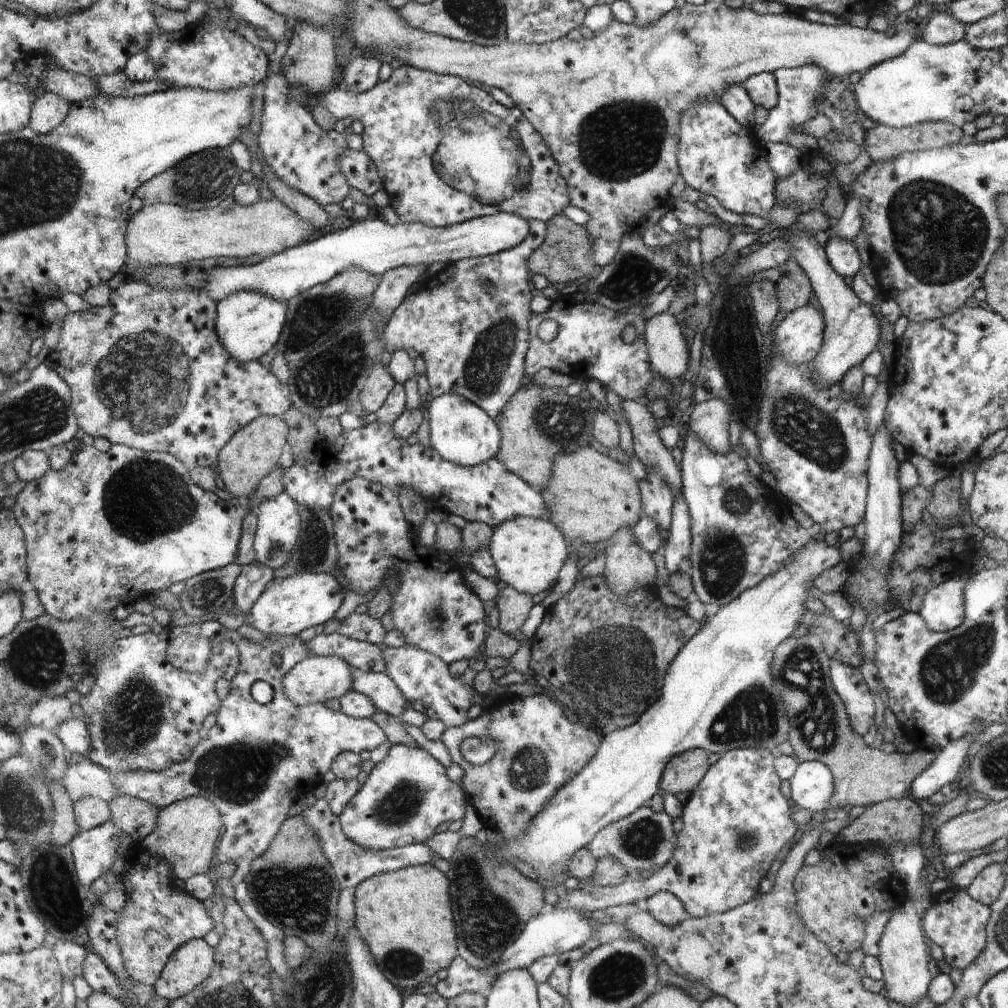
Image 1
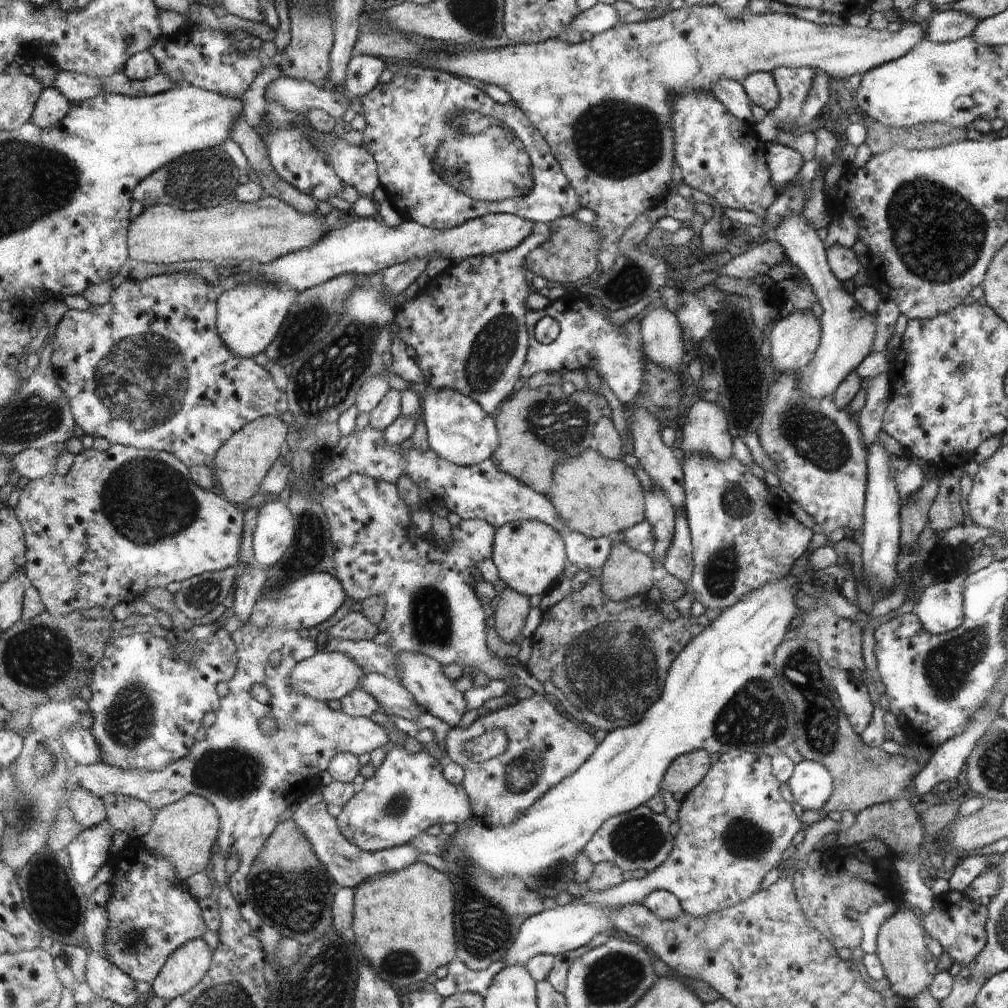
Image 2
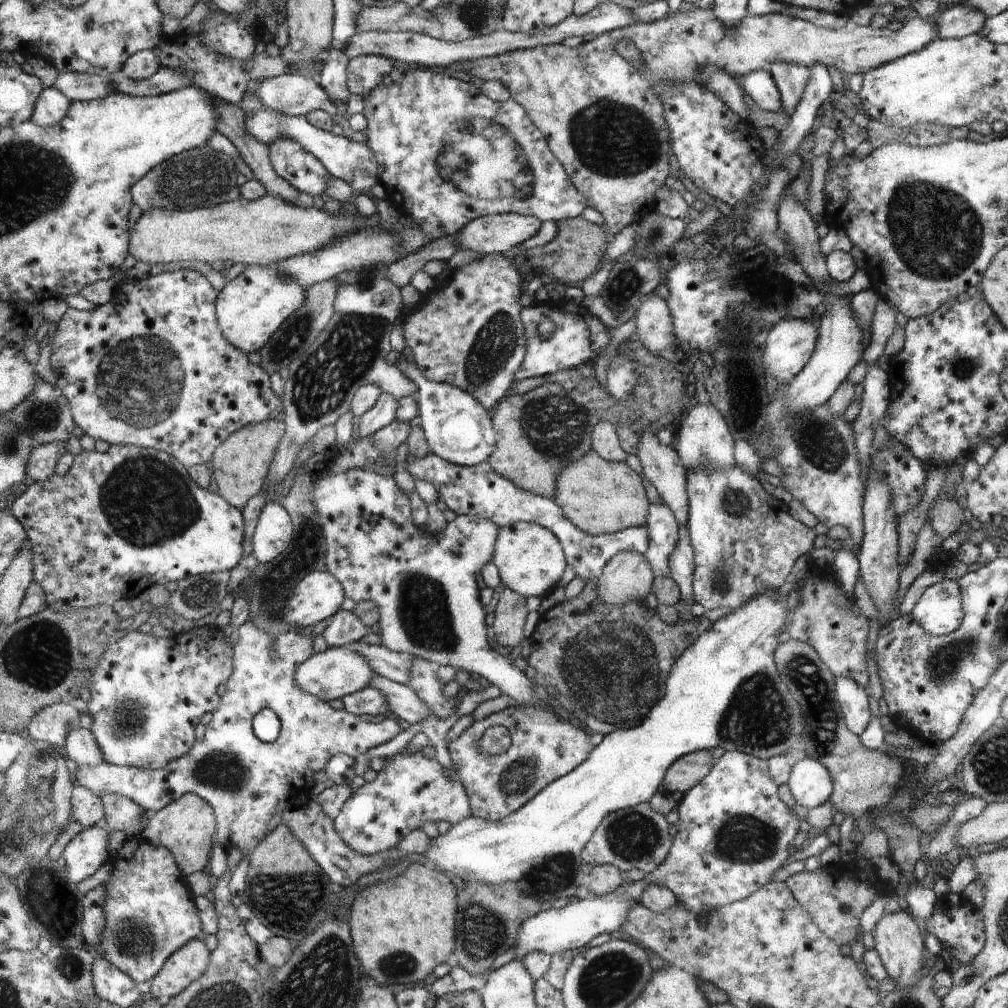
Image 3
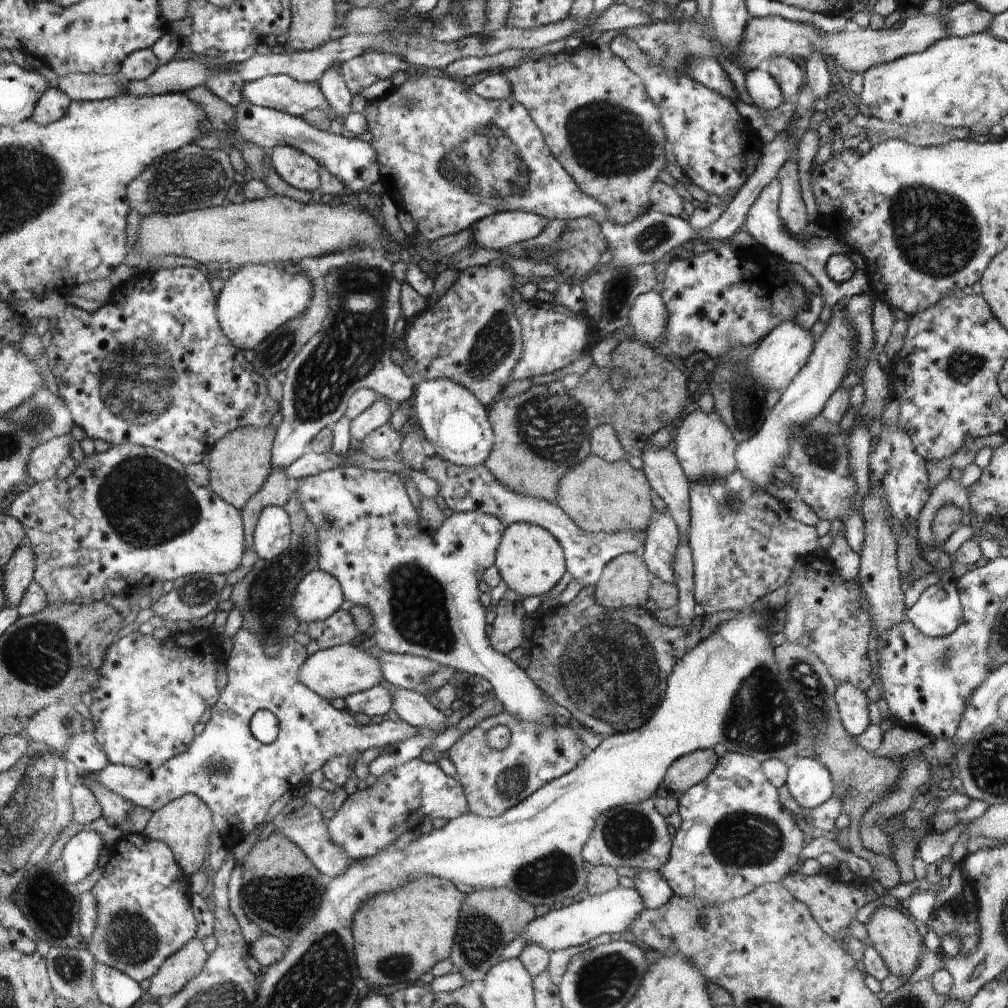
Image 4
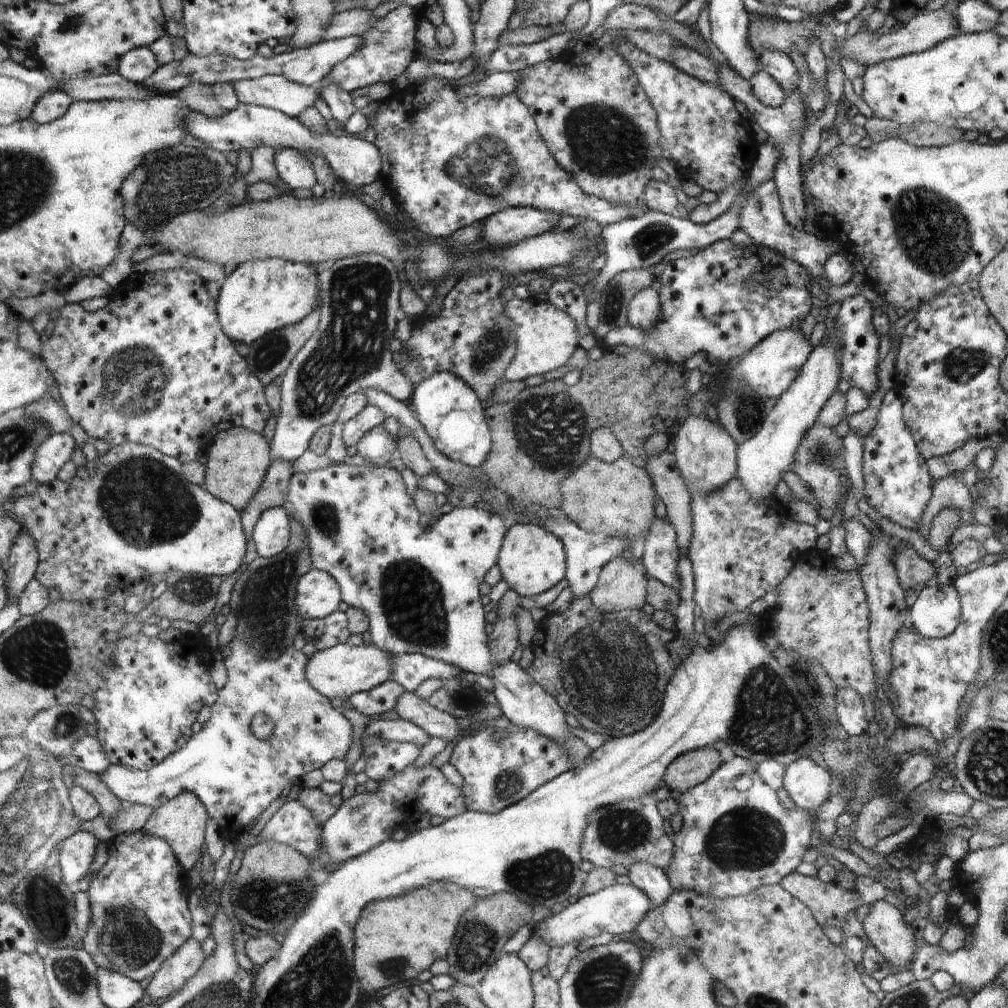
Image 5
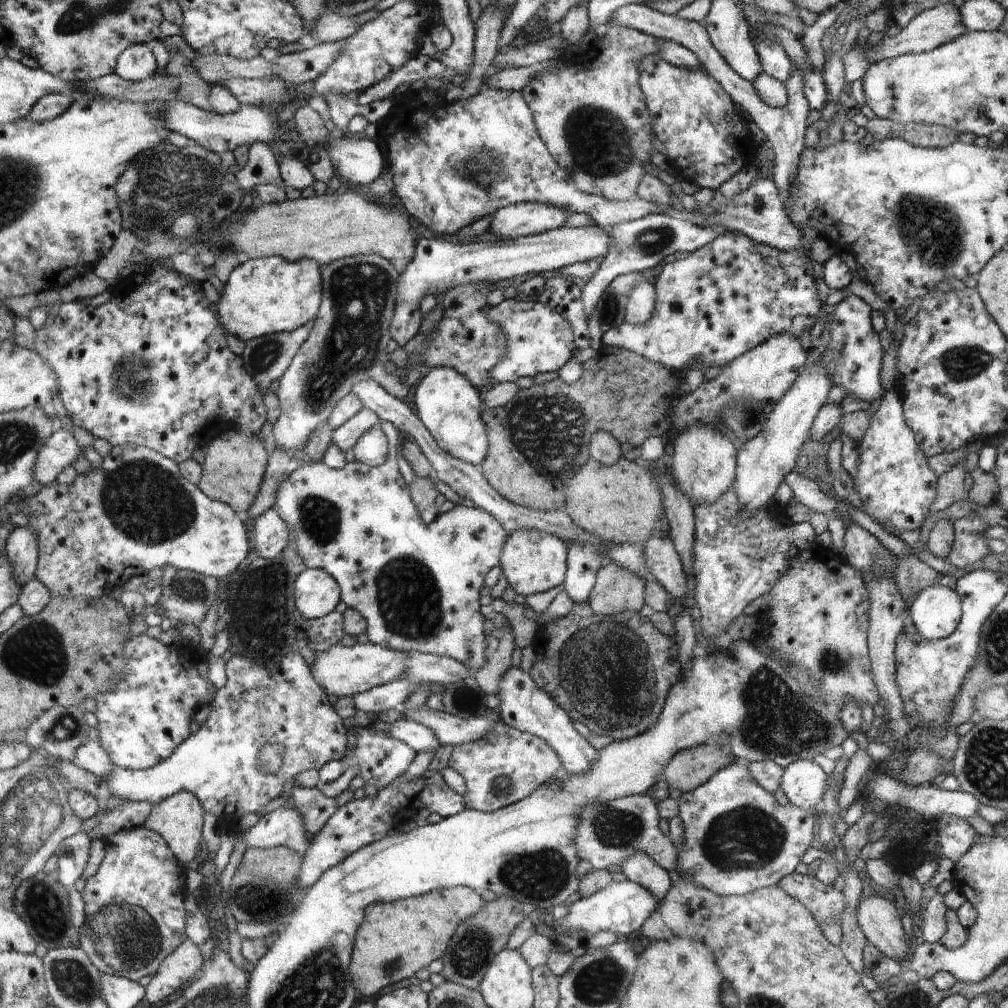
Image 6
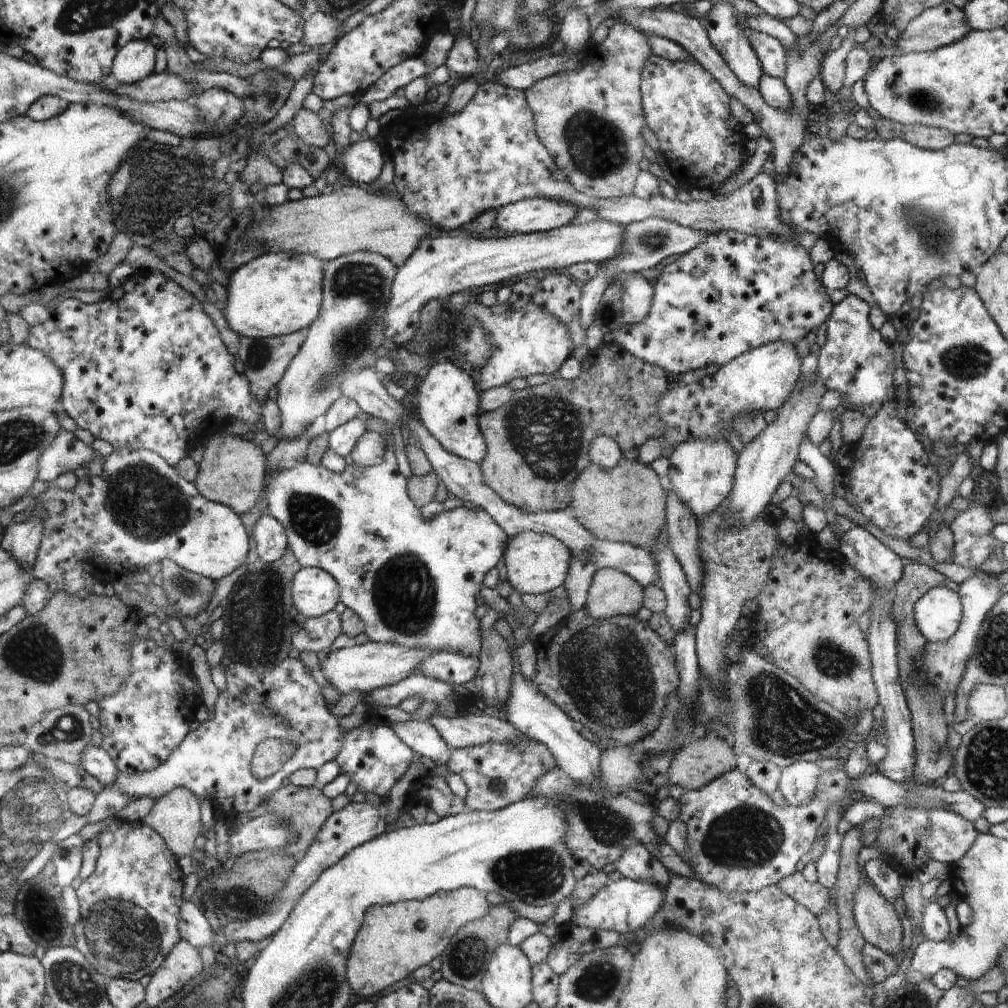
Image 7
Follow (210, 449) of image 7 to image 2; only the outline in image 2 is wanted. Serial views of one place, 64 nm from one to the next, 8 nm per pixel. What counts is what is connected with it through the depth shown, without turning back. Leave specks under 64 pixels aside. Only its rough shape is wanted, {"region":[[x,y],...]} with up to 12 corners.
{"region":[[281,417],[242,427],[219,450],[218,484],[236,506],[260,497],[290,434]]}

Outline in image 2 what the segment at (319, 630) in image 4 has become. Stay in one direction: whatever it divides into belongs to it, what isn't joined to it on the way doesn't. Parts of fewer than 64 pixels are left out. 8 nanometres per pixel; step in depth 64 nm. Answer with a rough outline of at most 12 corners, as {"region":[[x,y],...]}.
{"region":[[351,611],[329,629],[327,638],[372,641],[377,626]]}

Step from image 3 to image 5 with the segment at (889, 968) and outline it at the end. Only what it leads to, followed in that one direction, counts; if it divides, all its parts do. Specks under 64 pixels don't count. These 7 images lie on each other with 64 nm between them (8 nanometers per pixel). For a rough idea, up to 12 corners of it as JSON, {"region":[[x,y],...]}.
{"region":[[876,901],[862,922],[869,944],[898,973],[916,938],[890,902]]}

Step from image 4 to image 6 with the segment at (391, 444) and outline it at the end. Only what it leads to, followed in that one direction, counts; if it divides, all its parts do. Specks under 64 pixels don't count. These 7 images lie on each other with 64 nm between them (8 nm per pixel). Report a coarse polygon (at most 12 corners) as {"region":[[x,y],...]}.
{"region":[[380,426],[367,430],[353,448],[355,460],[384,464],[389,451]]}

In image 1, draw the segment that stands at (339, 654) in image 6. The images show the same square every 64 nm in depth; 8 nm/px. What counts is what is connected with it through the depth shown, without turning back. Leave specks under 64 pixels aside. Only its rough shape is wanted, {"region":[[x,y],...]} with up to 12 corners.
{"region":[[310,655],[284,680],[293,704],[325,703],[354,684],[340,657]]}

